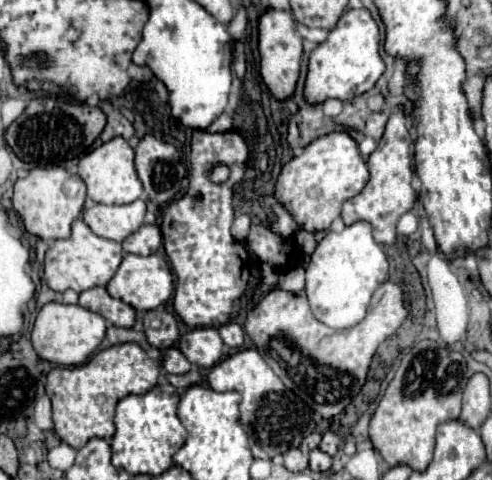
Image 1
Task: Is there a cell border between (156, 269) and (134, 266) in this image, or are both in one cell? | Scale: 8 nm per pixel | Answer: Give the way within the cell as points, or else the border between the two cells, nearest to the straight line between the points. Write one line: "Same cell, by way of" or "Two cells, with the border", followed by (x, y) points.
Same cell, by way of (145, 262)

